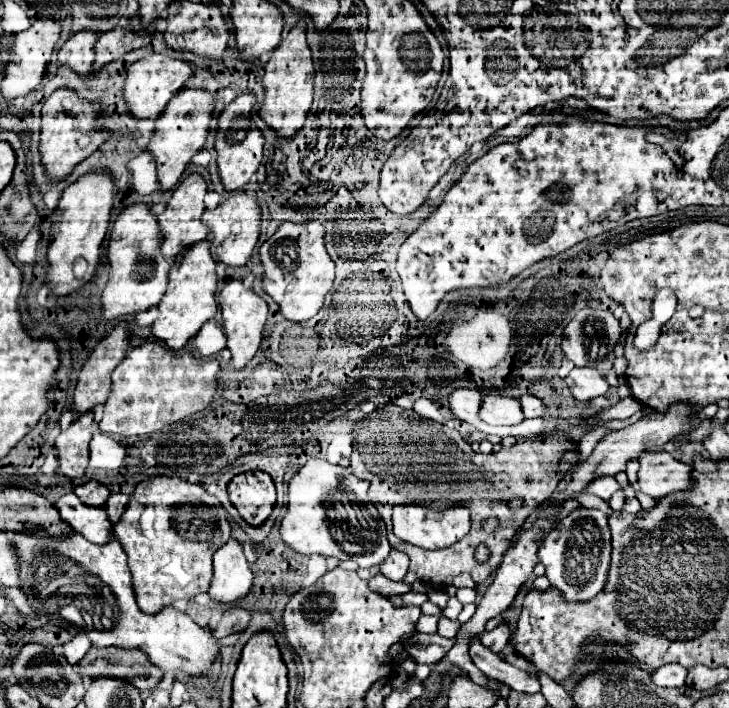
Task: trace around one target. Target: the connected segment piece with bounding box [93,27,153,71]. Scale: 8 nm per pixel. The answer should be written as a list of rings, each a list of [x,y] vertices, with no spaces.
[[[113,27],[111,31],[105,31],[99,35],[95,43],[95,71],[101,69],[105,63],[119,59],[123,53],[131,49],[139,49],[151,43],[151,33],[135,33],[125,27]]]

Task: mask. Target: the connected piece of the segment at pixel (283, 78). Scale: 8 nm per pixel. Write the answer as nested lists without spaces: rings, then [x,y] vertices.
[[[299,21],[291,31],[283,35],[279,47],[273,49],[271,59],[267,61],[263,73],[265,103],[261,107],[261,117],[265,119],[267,127],[277,131],[279,137],[291,137],[303,127],[309,107],[313,103],[313,77],[315,77],[315,67],[305,37],[305,21]]]

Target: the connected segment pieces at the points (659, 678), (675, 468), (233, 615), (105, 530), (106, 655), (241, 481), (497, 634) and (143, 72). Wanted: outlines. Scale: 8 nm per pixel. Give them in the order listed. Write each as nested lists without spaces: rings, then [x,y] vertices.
[[[663,665],[653,671],[651,679],[659,687],[683,687],[687,681],[687,669],[681,665]]]
[[[667,451],[643,453],[639,463],[639,489],[653,499],[691,487],[691,467],[677,461]]]
[[[233,607],[233,609],[229,609],[229,611],[223,613],[219,625],[213,629],[213,635],[215,635],[217,639],[223,639],[223,637],[227,637],[229,633],[243,631],[243,629],[247,627],[249,619],[251,619],[251,613],[249,613],[247,609]]]
[[[65,493],[59,503],[55,505],[61,519],[71,525],[77,533],[87,537],[87,541],[93,543],[107,543],[111,523],[107,519],[107,513],[103,507],[89,507],[75,497],[75,493]]]
[[[91,647],[81,659],[81,673],[87,677],[155,677],[163,679],[163,671],[151,665],[149,657],[141,649],[123,649],[123,647]]]
[[[247,471],[235,475],[227,487],[231,503],[249,525],[261,525],[275,505],[275,485],[269,473]]]
[[[503,621],[493,631],[485,631],[481,635],[481,643],[487,645],[493,653],[499,653],[509,643],[509,637],[511,637],[511,625],[507,621]]]
[[[153,53],[135,61],[127,69],[127,81],[125,81],[125,101],[129,105],[129,111],[137,117],[157,117],[165,109],[169,99],[185,87],[191,75],[193,75],[193,65],[189,61],[171,59],[167,55]]]

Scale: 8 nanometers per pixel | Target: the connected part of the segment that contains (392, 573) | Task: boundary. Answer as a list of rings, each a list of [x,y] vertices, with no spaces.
[[[391,549],[389,557],[385,559],[385,563],[379,567],[381,573],[391,579],[391,581],[403,581],[405,573],[407,573],[407,567],[409,567],[409,557],[397,549]]]

